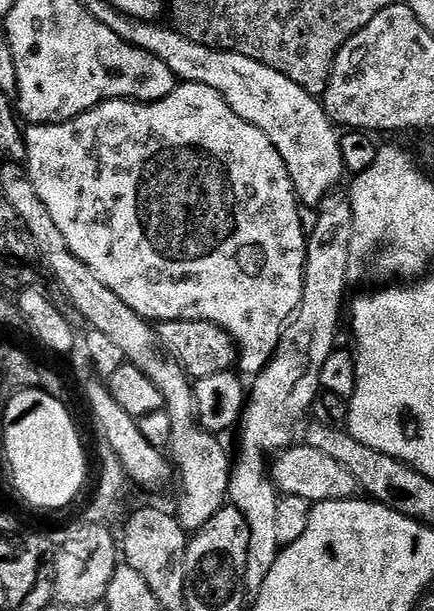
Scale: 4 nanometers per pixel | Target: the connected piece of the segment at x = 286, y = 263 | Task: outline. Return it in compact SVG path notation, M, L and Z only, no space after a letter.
M181 82L165 99L108 99L62 123L33 123L23 132L23 147L24 155L28 158L28 180L34 185L42 205L50 209L50 217L54 217L54 225L58 225L62 237L66 237L66 245L70 245L72 252L96 274L98 281L118 293L118 297L126 301L130 309L149 321L185 319L218 325L234 340L238 359L240 355L239 370L248 377L257 376L275 357L284 330L292 322L304 296L304 264L308 262L306 223L304 227L296 190L278 149L263 131L238 117L228 102L217 91L210 89L210 85Z

